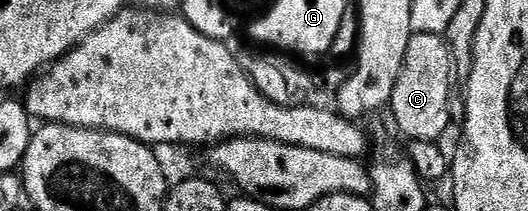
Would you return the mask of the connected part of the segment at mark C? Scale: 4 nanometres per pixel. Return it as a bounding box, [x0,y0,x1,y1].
[390,34,454,142]

